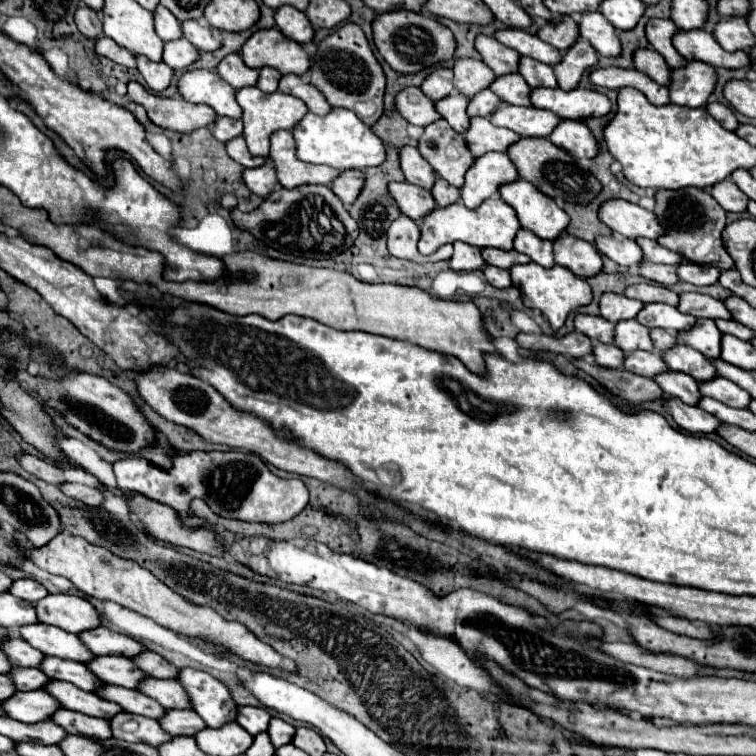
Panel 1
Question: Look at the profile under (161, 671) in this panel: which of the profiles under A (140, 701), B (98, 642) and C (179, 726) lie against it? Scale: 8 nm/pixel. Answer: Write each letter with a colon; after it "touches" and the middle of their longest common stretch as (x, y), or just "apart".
A: apart
B: touches (139, 653)
C: apart

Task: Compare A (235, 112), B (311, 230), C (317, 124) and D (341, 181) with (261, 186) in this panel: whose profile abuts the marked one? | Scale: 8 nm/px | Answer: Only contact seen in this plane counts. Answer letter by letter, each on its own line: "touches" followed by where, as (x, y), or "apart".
A: apart
B: touches (271, 191)
C: apart
D: apart

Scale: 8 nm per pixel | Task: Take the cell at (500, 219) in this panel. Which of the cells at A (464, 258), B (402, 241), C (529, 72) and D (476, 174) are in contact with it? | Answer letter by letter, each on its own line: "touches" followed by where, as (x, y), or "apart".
A: touches (467, 243)
B: touches (418, 242)
C: apart
D: touches (476, 206)

